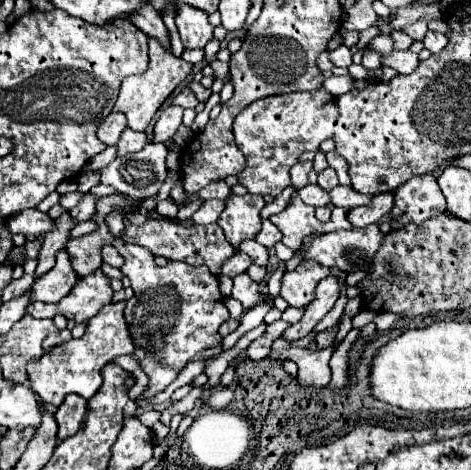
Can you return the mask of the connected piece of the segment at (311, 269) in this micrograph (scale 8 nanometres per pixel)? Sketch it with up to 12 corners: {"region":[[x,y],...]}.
{"region":[[300,264],[282,276],[280,296],[294,308],[316,298],[316,284],[330,270]]}

